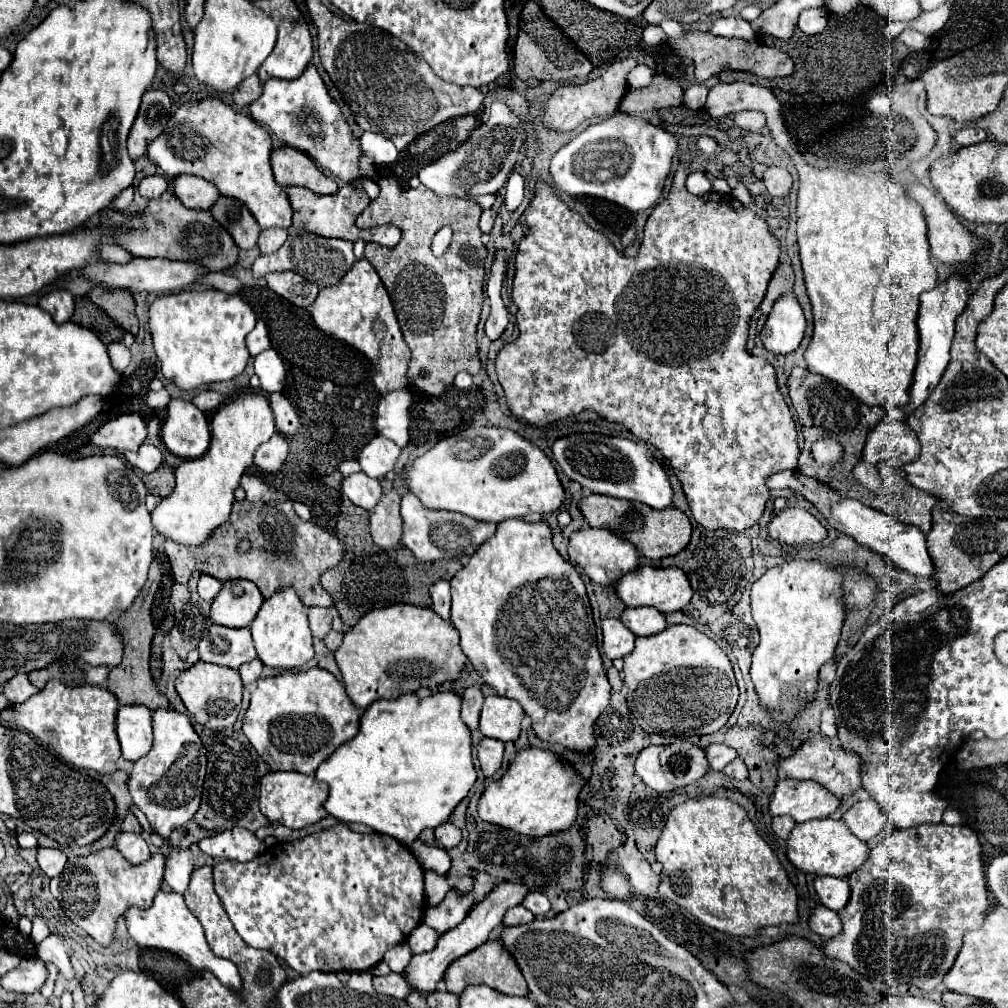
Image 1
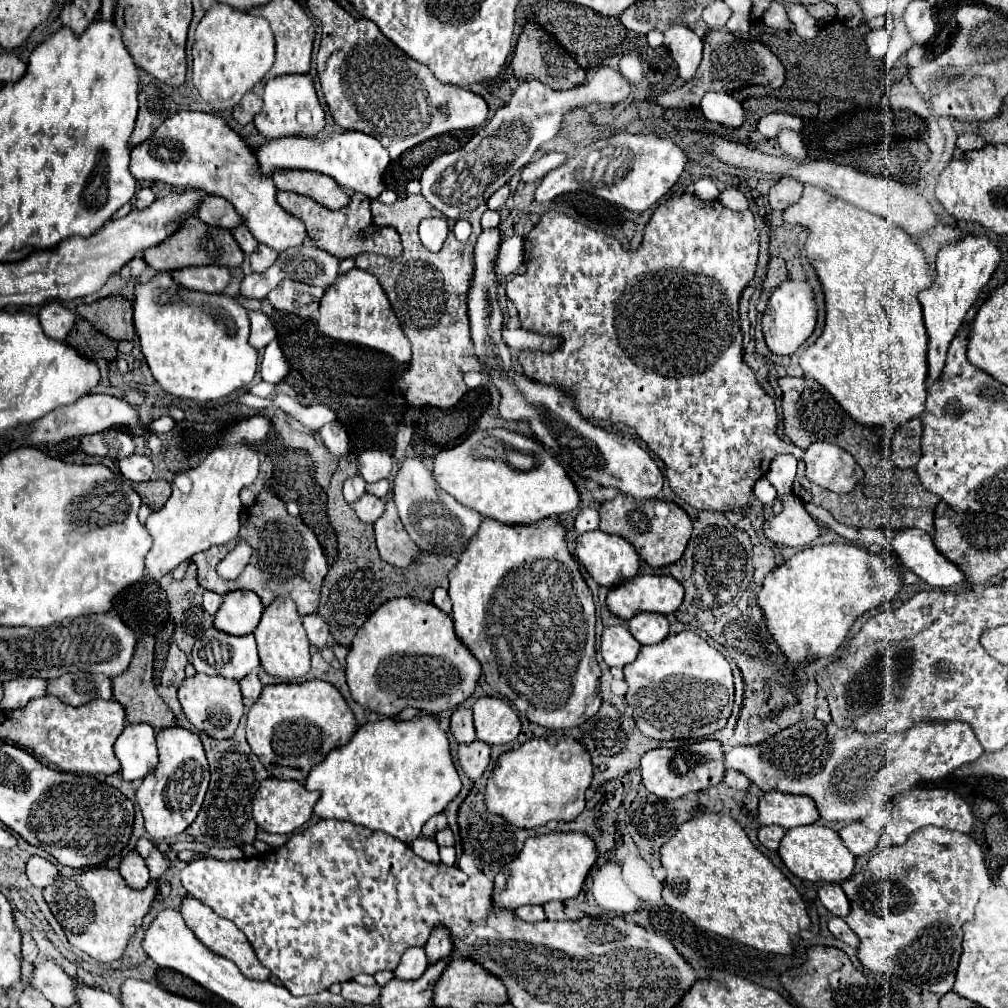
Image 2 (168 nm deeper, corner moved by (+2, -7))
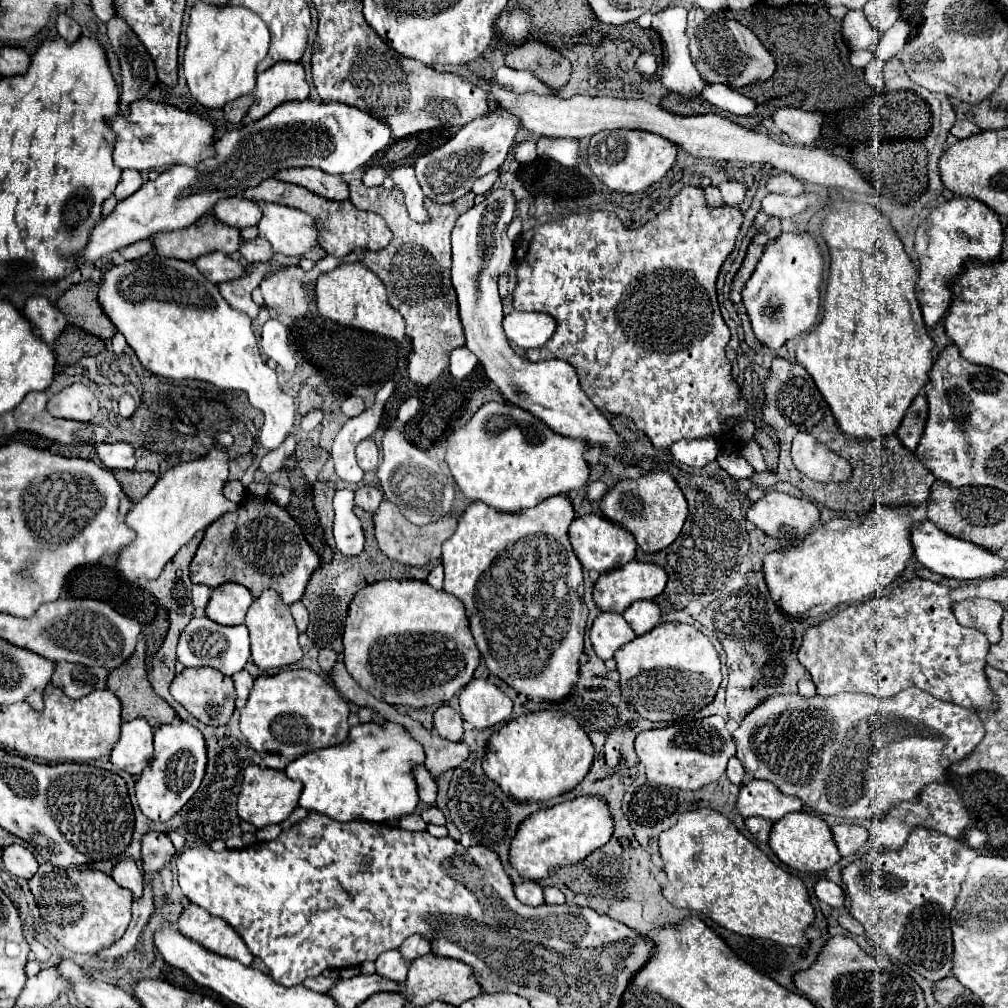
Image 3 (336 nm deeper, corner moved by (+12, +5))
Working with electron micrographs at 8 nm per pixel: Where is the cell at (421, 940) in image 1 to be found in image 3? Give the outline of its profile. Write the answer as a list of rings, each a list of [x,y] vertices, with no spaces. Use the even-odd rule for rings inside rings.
[[[388,950],[378,956],[376,960],[376,972],[388,980],[404,982],[408,974],[408,962],[400,954],[400,950]]]

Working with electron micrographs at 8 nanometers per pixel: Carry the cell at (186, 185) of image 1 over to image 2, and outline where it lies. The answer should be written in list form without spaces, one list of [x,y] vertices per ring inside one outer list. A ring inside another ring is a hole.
[[[208,196],[196,214],[208,226],[218,226],[226,230],[234,230],[244,224],[242,216],[236,214],[234,206],[226,198],[220,198],[220,196]]]

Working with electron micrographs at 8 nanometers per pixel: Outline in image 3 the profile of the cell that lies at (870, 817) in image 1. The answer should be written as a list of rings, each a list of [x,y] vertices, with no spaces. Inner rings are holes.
[[[840,822],[832,826],[832,834],[834,834],[834,842],[840,850],[840,856],[850,856],[856,850],[860,850],[868,838],[868,832],[864,826],[856,824],[856,822]]]

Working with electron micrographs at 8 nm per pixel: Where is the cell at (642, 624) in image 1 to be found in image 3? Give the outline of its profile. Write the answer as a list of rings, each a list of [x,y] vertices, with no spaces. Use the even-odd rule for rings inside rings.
[[[638,600],[632,606],[628,606],[622,616],[632,626],[632,630],[640,636],[644,632],[650,632],[660,622],[660,608],[652,600]]]

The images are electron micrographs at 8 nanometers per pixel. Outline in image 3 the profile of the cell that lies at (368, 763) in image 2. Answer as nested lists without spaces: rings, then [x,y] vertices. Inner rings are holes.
[[[366,722],[352,726],[342,744],[324,750],[312,750],[288,764],[286,774],[304,784],[300,806],[310,812],[326,814],[338,822],[364,818],[386,822],[414,812],[418,806],[418,784],[410,776],[426,760],[424,748],[402,724]]]

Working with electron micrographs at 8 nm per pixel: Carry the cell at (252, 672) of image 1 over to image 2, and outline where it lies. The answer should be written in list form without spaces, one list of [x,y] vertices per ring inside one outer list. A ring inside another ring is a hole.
[[[248,674],[246,678],[240,680],[240,688],[242,688],[242,696],[244,696],[246,704],[250,706],[250,704],[254,704],[254,702],[258,700],[258,696],[260,696],[260,692],[262,692],[264,686],[262,686],[262,682],[258,680],[256,674]]]

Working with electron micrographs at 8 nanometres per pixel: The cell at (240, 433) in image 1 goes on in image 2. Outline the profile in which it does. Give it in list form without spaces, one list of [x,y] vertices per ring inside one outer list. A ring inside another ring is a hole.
[[[264,416],[246,418],[224,434],[222,444],[212,450],[198,468],[184,470],[174,476],[168,502],[146,520],[146,530],[154,538],[152,550],[146,554],[146,572],[154,582],[164,574],[170,574],[178,564],[194,554],[236,538],[242,512],[238,494],[258,476],[258,454],[254,450],[254,442],[264,440],[268,434],[270,422]]]

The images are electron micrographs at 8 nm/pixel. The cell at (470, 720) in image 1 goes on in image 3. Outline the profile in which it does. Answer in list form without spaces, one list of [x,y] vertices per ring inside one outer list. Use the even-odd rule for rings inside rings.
[[[440,706],[436,712],[434,712],[434,728],[436,732],[446,738],[446,740],[452,740],[452,742],[458,742],[462,740],[462,716],[460,712],[456,712],[454,708],[450,706]]]

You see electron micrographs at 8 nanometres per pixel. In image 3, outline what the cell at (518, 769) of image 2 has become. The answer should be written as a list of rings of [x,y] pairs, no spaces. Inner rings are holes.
[[[540,710],[540,712],[532,712],[530,716],[520,716],[516,720],[510,720],[500,732],[496,732],[490,738],[482,762],[482,770],[488,780],[498,784],[500,790],[512,796],[516,802],[546,802],[564,792],[570,792],[578,782],[582,782],[582,778],[590,770],[592,760],[594,760],[594,748],[590,744],[590,738],[584,734],[584,730],[568,712]]]

